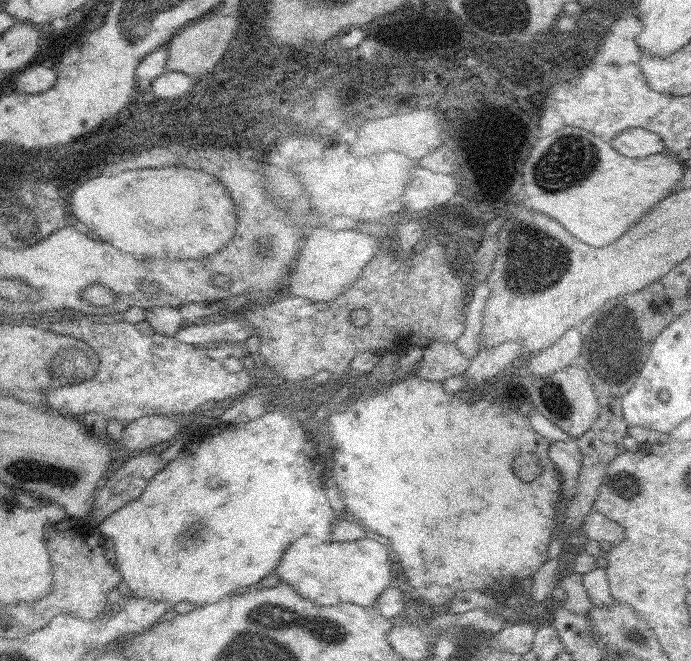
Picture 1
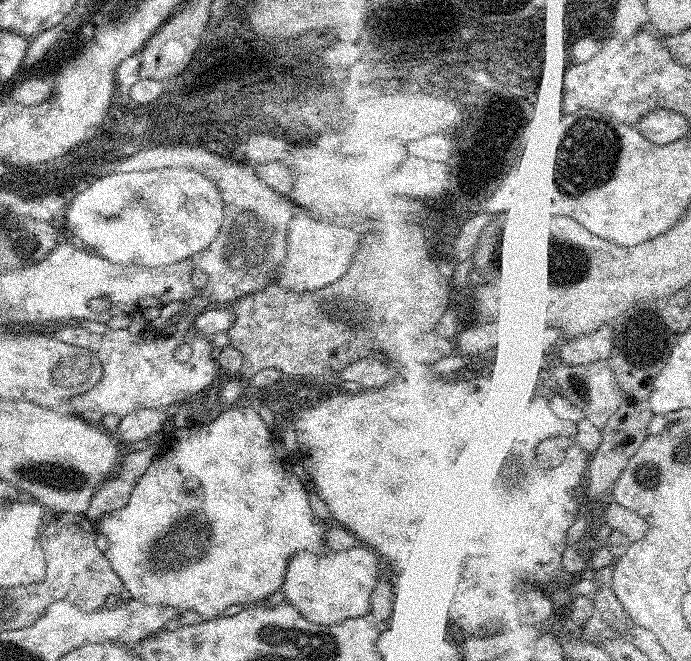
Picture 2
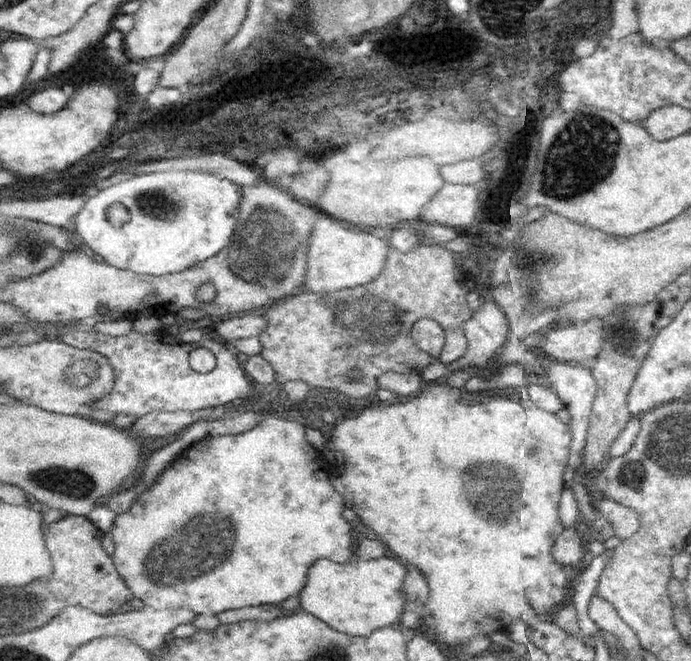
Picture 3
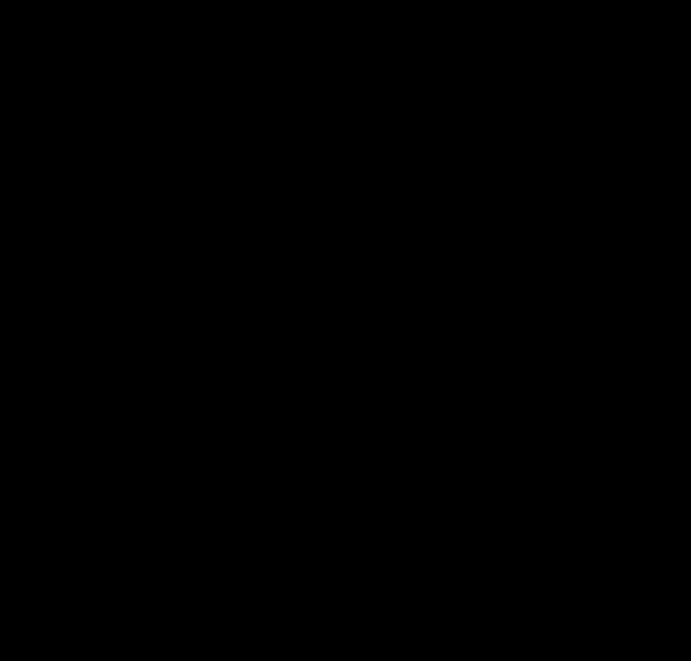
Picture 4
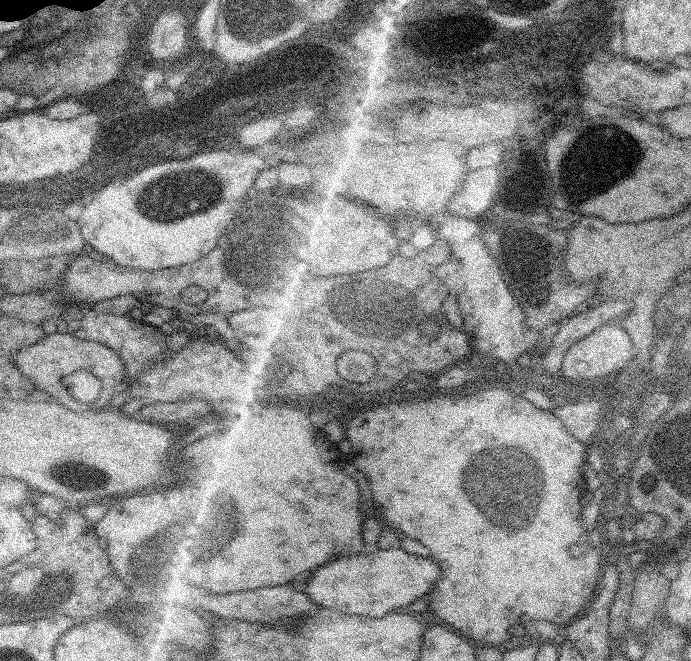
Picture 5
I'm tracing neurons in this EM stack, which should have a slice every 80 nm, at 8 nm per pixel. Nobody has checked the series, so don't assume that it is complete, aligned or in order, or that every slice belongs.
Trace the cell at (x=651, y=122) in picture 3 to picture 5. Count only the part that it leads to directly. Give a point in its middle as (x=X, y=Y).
(x=686, y=122)

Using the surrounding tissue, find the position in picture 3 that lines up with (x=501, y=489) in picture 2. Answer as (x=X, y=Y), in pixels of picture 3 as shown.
(x=488, y=506)

